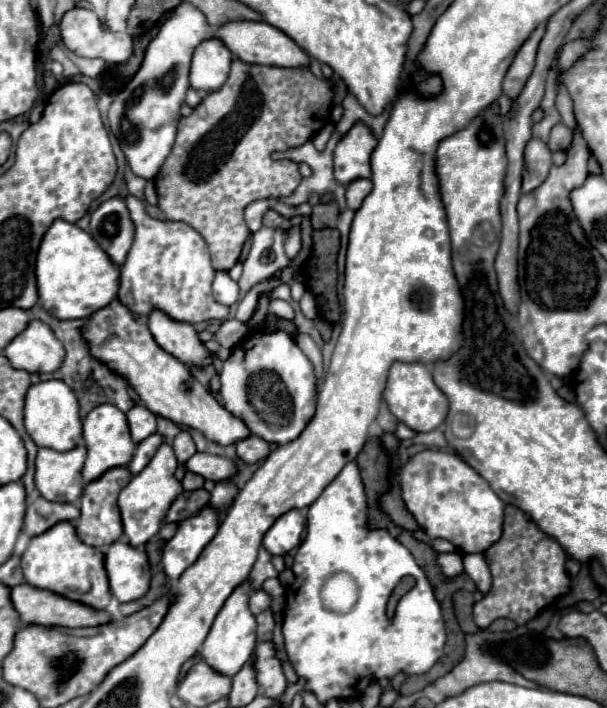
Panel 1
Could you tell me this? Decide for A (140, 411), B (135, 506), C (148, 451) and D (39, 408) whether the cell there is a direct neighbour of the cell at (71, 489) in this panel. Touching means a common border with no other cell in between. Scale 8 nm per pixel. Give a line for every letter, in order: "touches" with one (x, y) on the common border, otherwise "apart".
A: apart
B: apart
C: apart
D: touches (59, 451)

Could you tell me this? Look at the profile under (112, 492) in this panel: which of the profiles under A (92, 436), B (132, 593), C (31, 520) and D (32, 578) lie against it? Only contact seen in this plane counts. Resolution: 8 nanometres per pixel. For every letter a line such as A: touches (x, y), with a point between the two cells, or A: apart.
A: touches (105, 471)
B: touches (113, 541)
C: touches (79, 511)
D: touches (81, 540)

